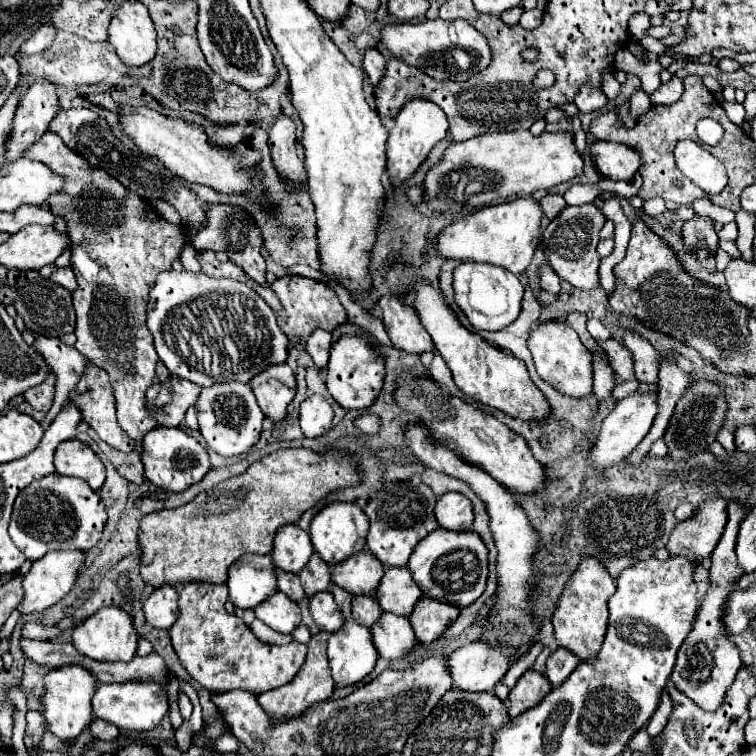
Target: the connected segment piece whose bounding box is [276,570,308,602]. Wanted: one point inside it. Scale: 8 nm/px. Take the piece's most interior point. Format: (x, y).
(290, 584)

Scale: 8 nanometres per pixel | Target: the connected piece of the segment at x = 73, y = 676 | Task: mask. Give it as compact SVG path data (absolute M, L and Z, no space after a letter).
M66 666L50 670L46 676L46 688L44 688L44 718L48 724L48 730L56 734L62 740L70 740L80 736L92 722L92 694L96 692L96 678L92 678L90 670L84 670L82 666Z

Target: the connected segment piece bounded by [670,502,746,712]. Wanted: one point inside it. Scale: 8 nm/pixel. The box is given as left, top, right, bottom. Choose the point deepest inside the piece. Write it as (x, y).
(708, 662)

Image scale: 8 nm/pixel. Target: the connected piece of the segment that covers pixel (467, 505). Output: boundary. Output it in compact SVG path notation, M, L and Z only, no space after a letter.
M446 492L438 498L434 508L436 520L448 530L468 530L472 526L472 502L460 492Z

